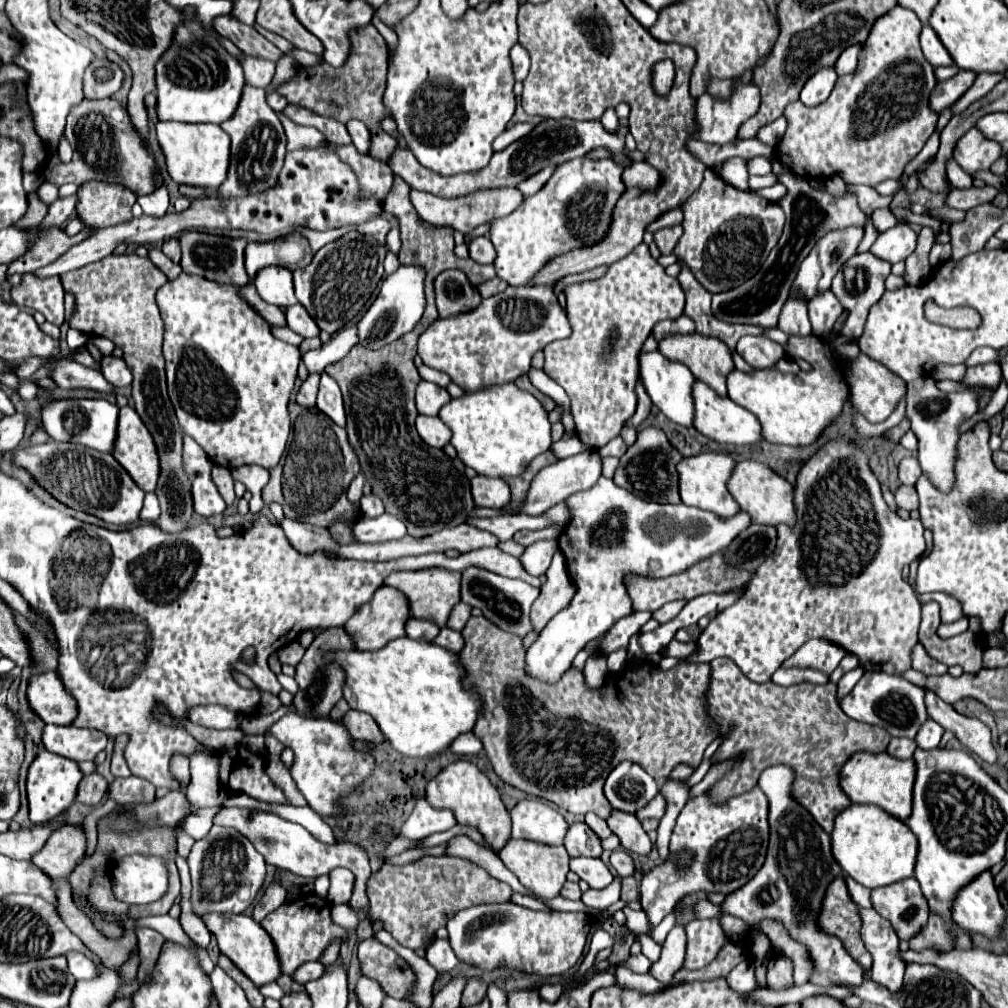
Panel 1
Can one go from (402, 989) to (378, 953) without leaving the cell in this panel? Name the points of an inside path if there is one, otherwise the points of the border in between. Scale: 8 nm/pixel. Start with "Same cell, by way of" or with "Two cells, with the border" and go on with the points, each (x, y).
Same cell, by way of (391, 970)

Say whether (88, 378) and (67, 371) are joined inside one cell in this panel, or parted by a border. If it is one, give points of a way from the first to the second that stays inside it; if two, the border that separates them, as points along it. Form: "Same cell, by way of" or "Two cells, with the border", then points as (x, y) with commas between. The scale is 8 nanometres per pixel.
Same cell, by way of (77, 372)

